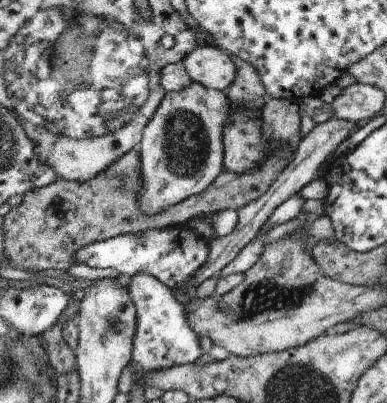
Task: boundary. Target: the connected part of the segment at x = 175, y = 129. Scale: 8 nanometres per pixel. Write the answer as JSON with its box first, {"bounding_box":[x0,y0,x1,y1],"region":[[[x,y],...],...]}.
{"bounding_box":[136,82,230,214],"region":[[[191,82],[177,92],[164,91],[136,147],[141,178],[137,204],[143,214],[159,214],[189,196],[203,192],[217,178],[222,171],[221,130],[230,108],[224,91],[208,89],[197,82]]]}

